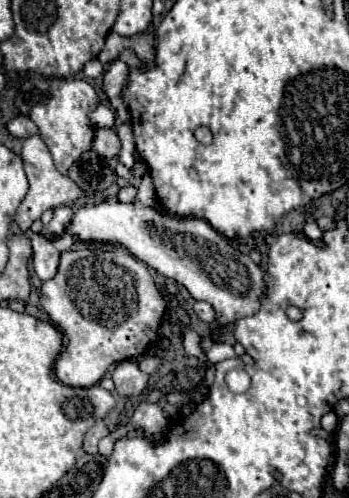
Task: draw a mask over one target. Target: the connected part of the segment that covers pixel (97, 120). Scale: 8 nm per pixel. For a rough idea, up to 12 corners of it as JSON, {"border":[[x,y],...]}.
{"border":[[98,106],[92,112],[96,128],[114,128],[114,110]]}

